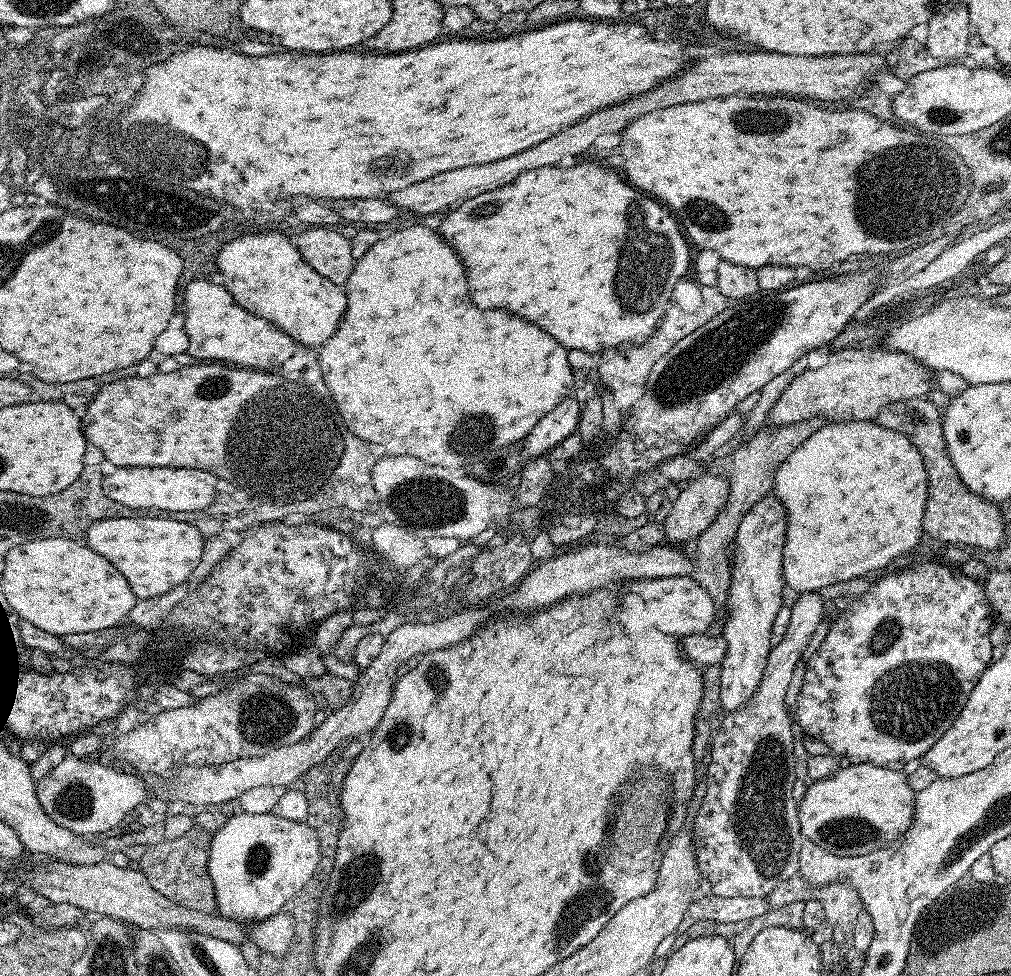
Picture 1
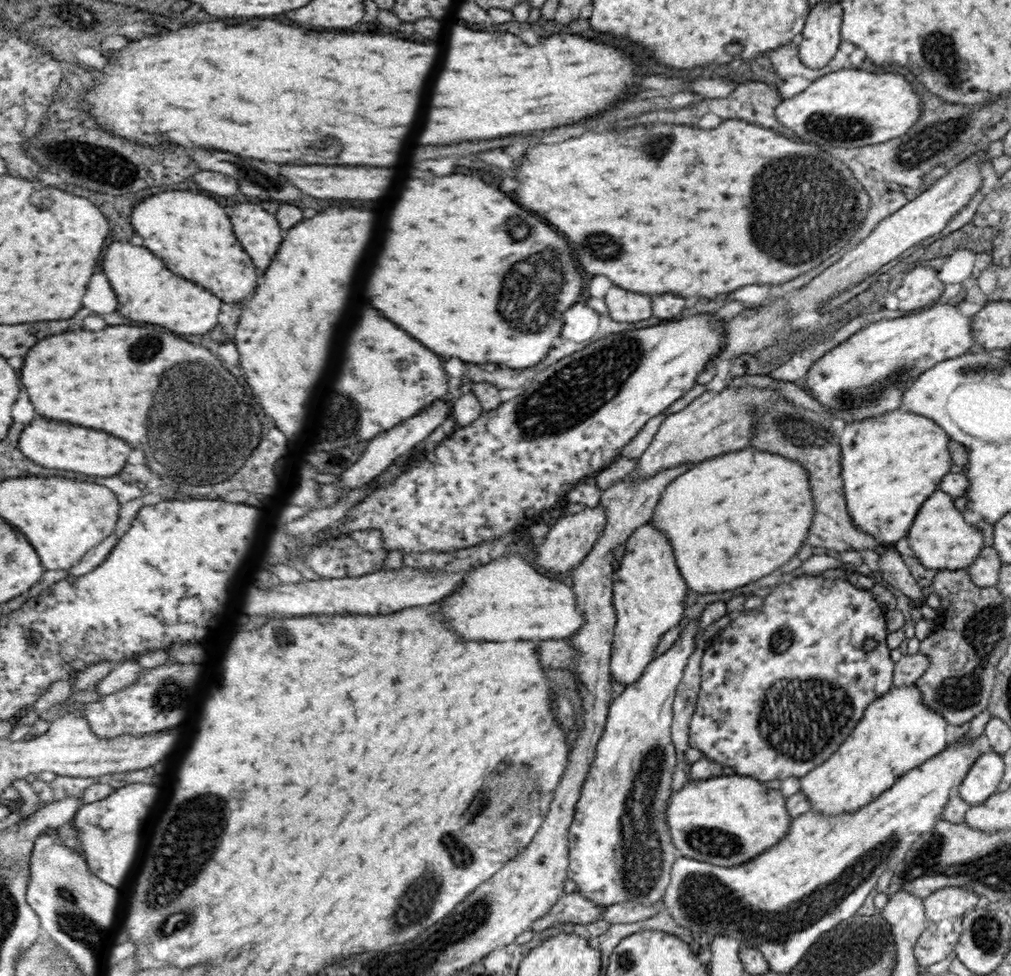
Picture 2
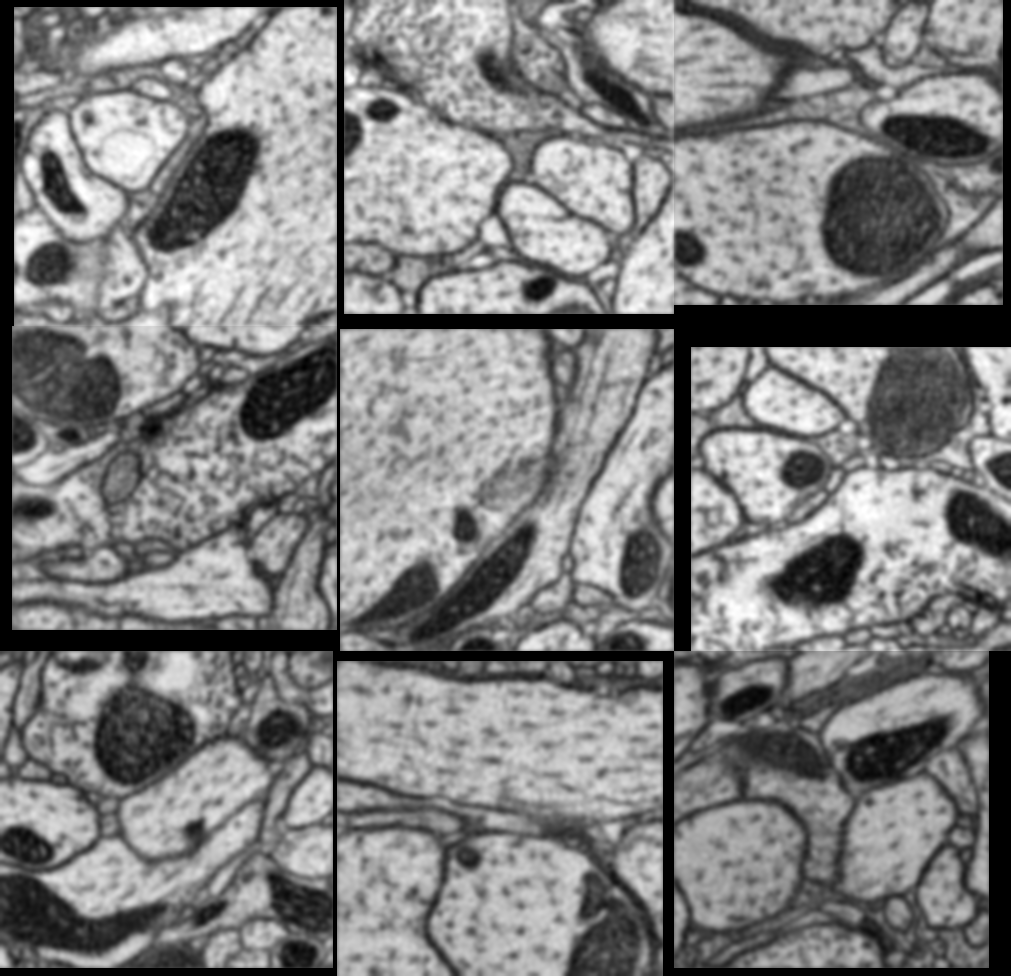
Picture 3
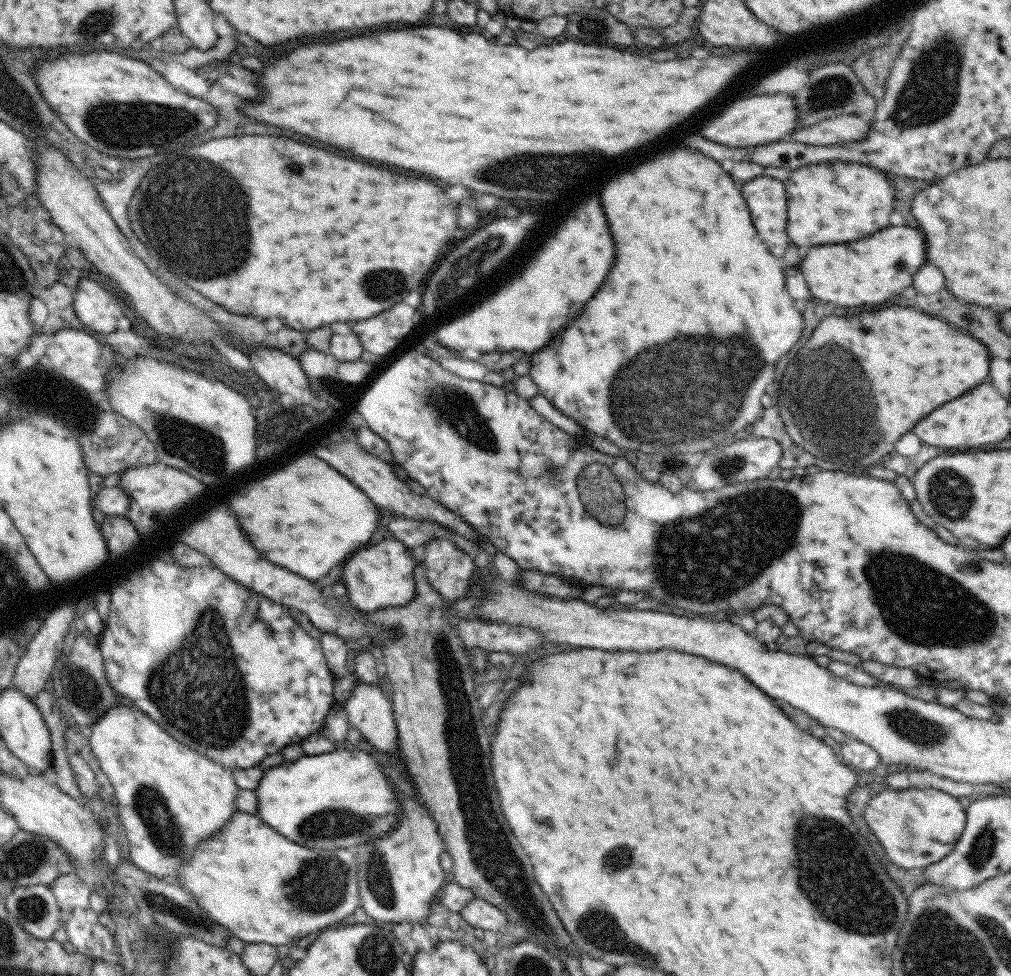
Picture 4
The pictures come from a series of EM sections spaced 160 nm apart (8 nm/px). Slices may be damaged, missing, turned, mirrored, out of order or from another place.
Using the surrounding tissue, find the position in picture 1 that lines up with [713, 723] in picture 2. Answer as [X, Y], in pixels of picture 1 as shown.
[819, 715]

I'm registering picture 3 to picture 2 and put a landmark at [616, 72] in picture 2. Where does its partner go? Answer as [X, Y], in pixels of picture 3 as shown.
[700, 64]

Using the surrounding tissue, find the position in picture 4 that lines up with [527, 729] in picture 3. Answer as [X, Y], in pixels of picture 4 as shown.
[575, 98]

